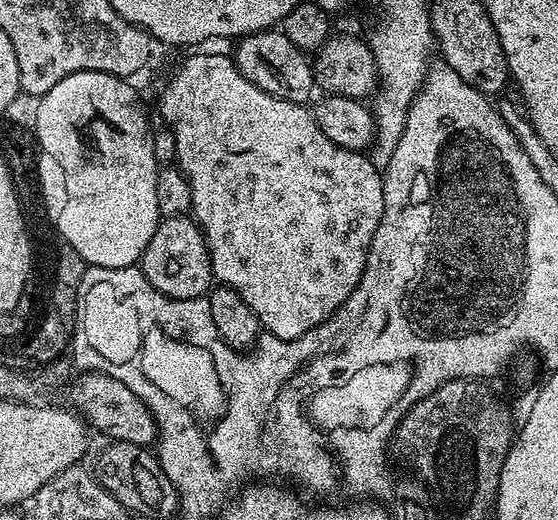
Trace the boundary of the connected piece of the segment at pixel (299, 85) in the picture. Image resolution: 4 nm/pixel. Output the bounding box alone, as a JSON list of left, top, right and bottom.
[232,29,316,105]

